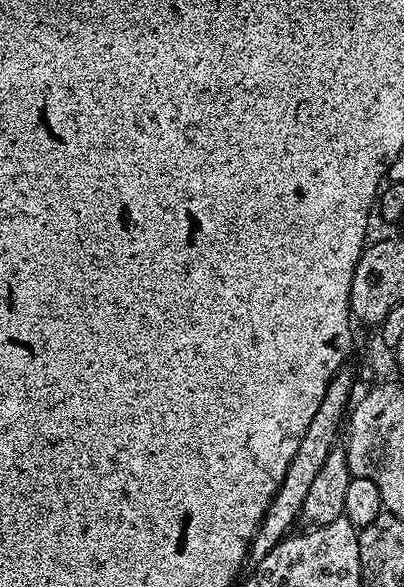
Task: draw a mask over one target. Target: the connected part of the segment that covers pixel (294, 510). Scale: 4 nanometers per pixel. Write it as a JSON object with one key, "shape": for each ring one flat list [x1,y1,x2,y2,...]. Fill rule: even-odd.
{"shape":[[339,371,328,383,328,391,320,403,316,415,312,415,312,423,308,423,308,431,304,431,304,439,300,439,300,447,296,447,296,455,292,455,292,463,288,463,288,472,284,474,284,483,272,495,272,503,268,503,268,511,264,511,264,519,258,524,258,530,250,541,248,554,251,562,257,563,261,557,268,555,276,543,280,543,299,524,304,507,304,499,308,490,324,467,328,455,336,448,340,441,340,434,344,429,344,422,348,417,348,410,352,405,350,392,354,389,354,377,347,371]]}

